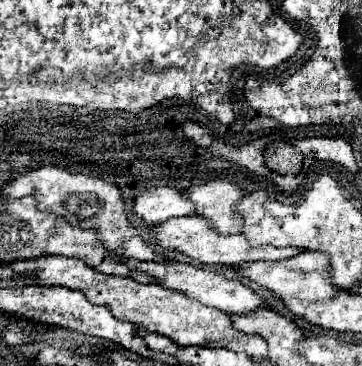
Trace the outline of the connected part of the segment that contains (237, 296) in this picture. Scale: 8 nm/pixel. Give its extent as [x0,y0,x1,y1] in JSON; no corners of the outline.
[118,258,264,314]

